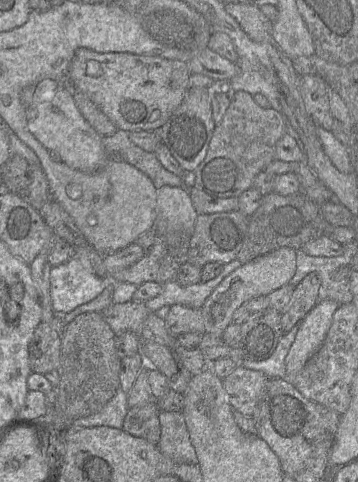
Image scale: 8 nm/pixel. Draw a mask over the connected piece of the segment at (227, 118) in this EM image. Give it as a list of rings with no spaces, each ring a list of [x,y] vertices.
[[[235,92],[221,123],[216,125],[213,131],[204,160],[192,174],[187,175],[185,187],[196,187],[212,197],[238,198],[253,186],[255,177],[275,160],[276,144],[285,133],[284,114],[270,107],[267,109],[260,107],[248,92]]]

